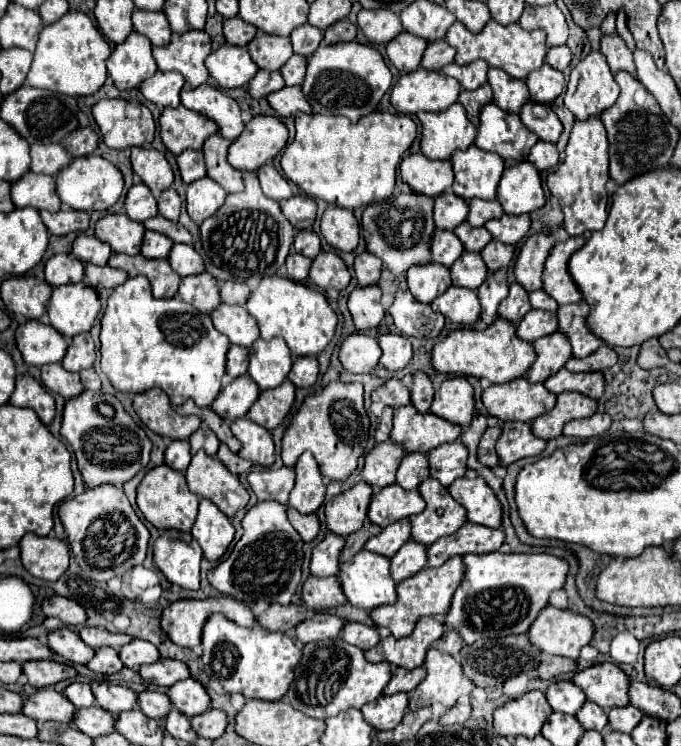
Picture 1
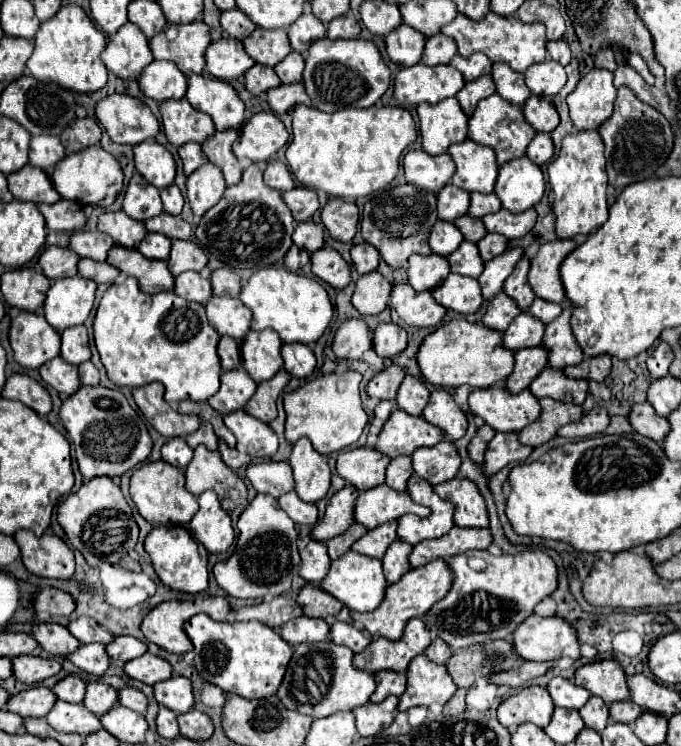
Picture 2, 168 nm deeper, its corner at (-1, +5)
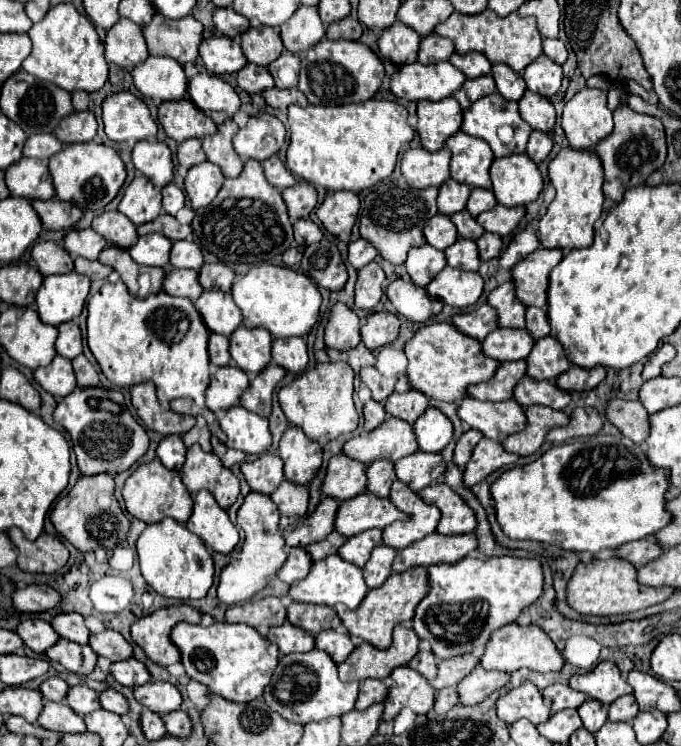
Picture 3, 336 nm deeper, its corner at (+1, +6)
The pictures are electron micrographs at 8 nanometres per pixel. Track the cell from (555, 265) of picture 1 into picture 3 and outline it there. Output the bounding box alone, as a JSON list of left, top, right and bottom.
[511,248,561,308]

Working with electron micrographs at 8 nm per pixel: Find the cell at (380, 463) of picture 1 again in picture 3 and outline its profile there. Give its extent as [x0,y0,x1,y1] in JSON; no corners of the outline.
[321,454,367,500]

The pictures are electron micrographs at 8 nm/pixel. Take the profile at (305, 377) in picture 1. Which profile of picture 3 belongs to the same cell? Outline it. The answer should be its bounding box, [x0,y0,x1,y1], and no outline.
[271,338,309,372]

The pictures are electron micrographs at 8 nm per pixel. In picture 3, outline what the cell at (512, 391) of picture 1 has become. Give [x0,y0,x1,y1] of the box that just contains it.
[457,396,527,442]

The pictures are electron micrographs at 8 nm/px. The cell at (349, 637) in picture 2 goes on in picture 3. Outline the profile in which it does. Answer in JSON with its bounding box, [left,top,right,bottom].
[315,630,355,664]

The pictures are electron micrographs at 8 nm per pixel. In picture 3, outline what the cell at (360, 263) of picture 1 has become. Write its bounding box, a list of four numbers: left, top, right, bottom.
[349,238,377,270]

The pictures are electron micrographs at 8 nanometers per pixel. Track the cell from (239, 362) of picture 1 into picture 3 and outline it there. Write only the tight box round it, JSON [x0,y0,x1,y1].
[209,334,229,366]

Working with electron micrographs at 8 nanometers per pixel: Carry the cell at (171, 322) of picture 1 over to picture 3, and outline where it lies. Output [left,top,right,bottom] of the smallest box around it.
[87,280,209,402]

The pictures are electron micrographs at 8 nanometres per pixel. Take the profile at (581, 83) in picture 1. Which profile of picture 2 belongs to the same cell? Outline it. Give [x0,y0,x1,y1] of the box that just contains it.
[567,67,617,131]

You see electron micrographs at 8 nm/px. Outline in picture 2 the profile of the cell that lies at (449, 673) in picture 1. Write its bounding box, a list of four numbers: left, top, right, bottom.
[399,653,457,711]

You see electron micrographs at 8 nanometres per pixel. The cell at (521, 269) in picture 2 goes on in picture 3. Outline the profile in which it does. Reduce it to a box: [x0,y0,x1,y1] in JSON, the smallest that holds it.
[487,280,525,328]

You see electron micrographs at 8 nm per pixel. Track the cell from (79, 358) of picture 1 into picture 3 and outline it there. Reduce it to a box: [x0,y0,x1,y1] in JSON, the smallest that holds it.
[55,322,83,360]

